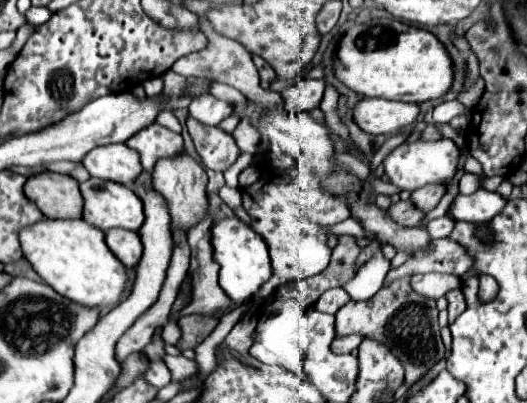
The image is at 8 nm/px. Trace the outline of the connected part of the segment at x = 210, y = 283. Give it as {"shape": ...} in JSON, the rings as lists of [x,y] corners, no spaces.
{"shape":[[[207,212],[203,220],[199,220],[191,230],[189,230],[189,246],[191,246],[191,276],[193,276],[193,296],[191,302],[185,306],[185,310],[177,313],[173,320],[178,322],[181,316],[191,314],[203,314],[203,316],[213,316],[217,320],[221,320],[233,306],[233,302],[229,300],[229,296],[221,290],[221,286],[217,284],[217,272],[219,272],[219,264],[213,260],[213,244],[211,244],[211,228],[213,228],[213,216]]]}

